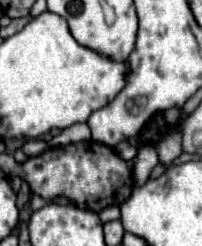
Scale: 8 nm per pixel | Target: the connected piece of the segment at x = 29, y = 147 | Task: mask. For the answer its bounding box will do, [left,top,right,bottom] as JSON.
[23,140,47,156]

